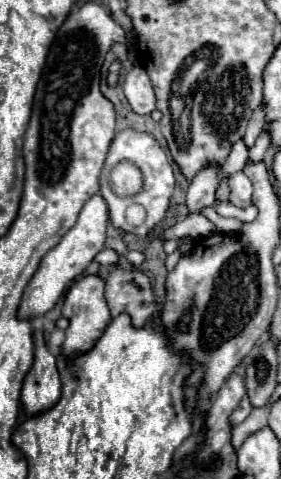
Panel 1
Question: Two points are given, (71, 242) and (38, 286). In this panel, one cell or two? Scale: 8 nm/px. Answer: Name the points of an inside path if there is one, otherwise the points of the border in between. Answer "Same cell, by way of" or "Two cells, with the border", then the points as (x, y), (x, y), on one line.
Same cell, by way of (56, 265)

